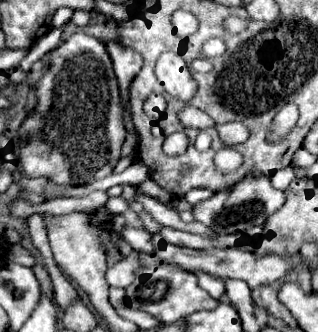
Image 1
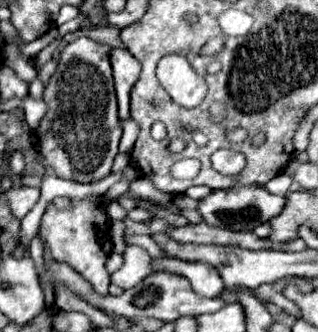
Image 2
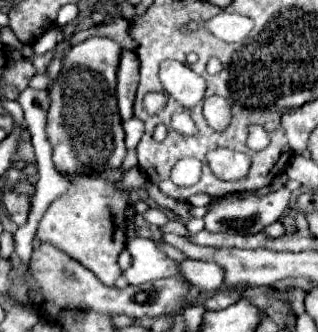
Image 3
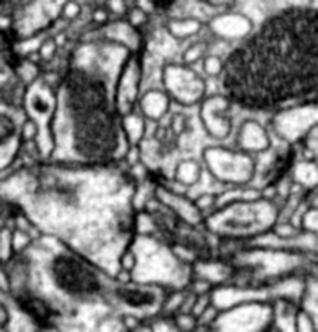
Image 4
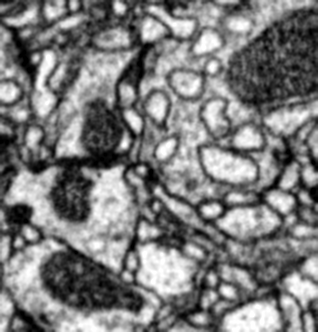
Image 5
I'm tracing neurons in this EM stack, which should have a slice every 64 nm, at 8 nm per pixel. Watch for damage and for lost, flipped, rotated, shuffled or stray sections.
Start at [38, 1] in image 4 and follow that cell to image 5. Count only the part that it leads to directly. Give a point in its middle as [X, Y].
[56, 7]

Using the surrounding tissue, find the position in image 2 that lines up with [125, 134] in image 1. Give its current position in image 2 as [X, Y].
[120, 132]

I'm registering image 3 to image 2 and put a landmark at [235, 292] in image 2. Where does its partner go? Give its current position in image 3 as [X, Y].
[234, 292]

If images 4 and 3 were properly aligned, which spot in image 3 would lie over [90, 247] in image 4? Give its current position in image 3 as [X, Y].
[90, 249]

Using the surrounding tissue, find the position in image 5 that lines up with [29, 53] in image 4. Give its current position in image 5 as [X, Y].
[31, 52]

